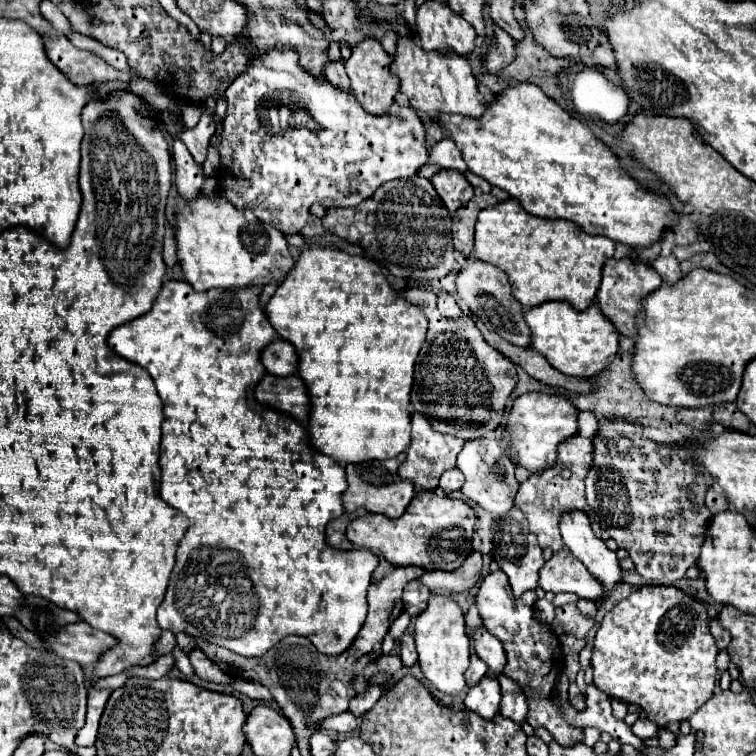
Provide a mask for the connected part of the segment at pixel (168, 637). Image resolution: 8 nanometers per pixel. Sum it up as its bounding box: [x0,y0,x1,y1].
[154,630,176,658]

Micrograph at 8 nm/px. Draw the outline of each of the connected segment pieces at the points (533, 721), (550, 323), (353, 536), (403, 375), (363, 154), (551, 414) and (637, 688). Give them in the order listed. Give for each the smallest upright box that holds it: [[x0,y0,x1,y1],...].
[[476,570,584,744],[524,302,618,378],[346,492,474,570],[266,248,428,464],[210,50,428,234],[502,392,578,474],[592,584,718,728]]

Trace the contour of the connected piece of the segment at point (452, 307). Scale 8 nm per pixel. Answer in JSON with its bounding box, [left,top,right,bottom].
[437,293,462,318]

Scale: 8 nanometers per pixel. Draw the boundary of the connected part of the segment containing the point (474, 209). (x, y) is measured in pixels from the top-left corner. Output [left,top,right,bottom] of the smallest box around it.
[452,192,496,256]

